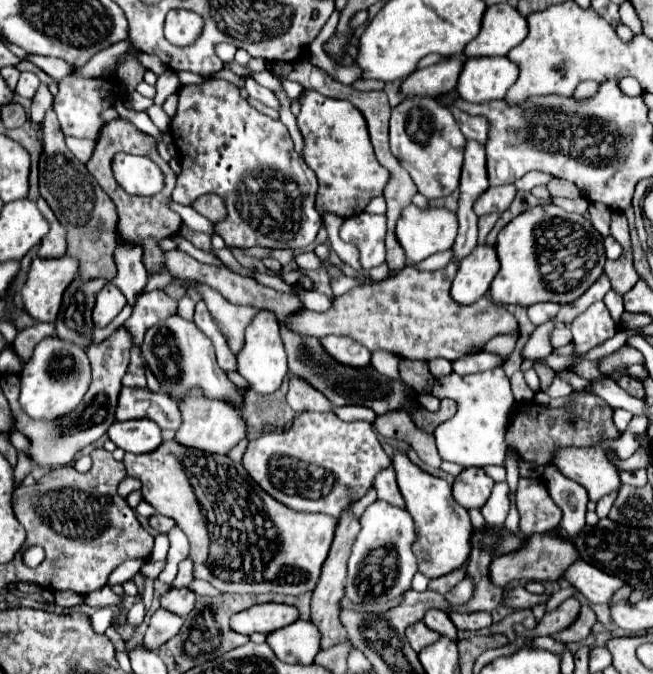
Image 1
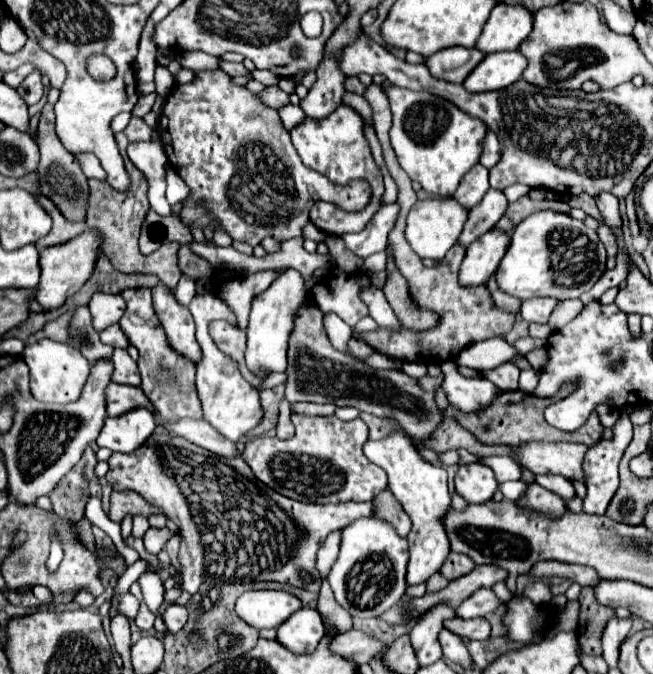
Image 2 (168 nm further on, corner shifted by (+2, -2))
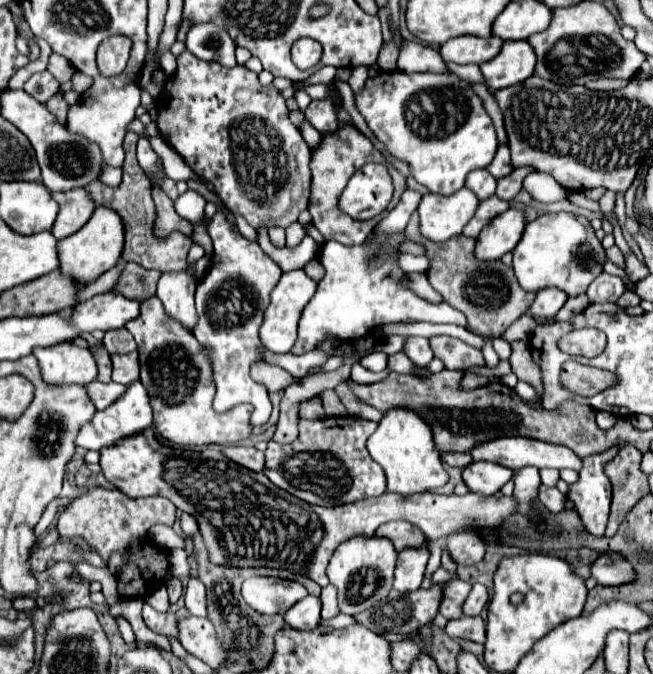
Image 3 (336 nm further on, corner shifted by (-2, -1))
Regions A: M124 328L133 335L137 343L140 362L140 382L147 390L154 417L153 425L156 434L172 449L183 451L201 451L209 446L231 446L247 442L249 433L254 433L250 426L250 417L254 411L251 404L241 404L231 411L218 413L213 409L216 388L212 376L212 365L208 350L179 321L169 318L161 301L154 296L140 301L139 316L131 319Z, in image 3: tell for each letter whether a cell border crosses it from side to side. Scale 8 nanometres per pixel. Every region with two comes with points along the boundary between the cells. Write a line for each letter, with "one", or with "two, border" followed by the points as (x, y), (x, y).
A: one

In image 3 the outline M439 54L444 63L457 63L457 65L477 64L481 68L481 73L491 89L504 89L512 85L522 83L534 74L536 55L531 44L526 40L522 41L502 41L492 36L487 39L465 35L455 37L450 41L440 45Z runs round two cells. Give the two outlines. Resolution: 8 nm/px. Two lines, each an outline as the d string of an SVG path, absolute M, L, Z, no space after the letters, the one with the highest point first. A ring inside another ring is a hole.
M465 35L455 37L440 45L439 54L444 63L457 63L457 65L482 65L491 61L501 51L504 41L492 36L487 39Z
M526 40L504 41L501 51L491 61L480 65L491 89L504 89L522 83L534 74L536 55Z

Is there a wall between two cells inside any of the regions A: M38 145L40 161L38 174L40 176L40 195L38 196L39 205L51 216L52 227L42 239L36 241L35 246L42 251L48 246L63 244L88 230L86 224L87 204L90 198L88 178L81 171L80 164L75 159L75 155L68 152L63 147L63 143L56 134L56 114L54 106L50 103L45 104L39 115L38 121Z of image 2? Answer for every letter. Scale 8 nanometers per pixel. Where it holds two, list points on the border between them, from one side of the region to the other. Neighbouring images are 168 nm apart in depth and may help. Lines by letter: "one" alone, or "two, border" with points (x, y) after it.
A: two, border (40, 194), (46, 195), (68, 219), (85, 221)

